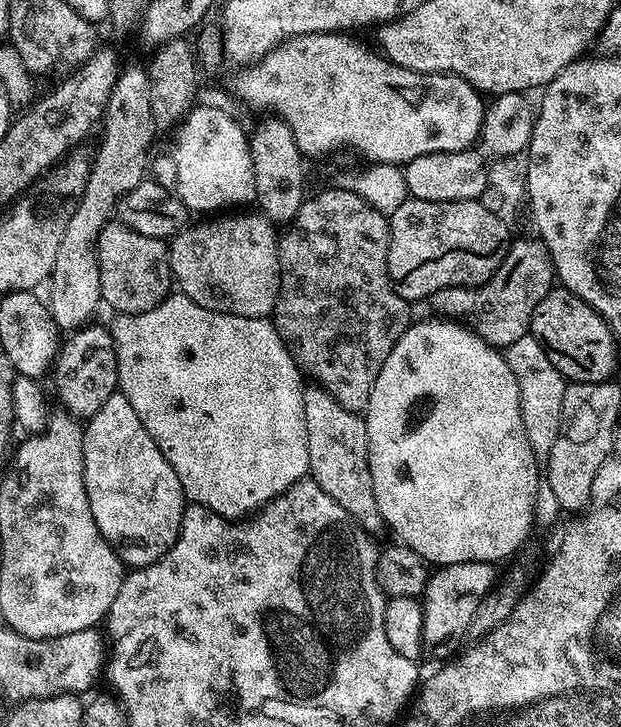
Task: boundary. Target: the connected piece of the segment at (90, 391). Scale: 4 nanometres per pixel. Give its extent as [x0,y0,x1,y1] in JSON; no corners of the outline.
[54,322,118,418]

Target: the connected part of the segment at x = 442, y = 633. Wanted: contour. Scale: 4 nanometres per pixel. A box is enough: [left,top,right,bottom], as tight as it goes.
[422,562,498,662]

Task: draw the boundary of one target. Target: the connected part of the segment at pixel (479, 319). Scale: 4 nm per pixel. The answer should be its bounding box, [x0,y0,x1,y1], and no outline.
[430,239,554,350]

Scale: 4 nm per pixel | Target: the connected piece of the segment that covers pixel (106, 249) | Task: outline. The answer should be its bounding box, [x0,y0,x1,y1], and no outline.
[96,222,173,316]

